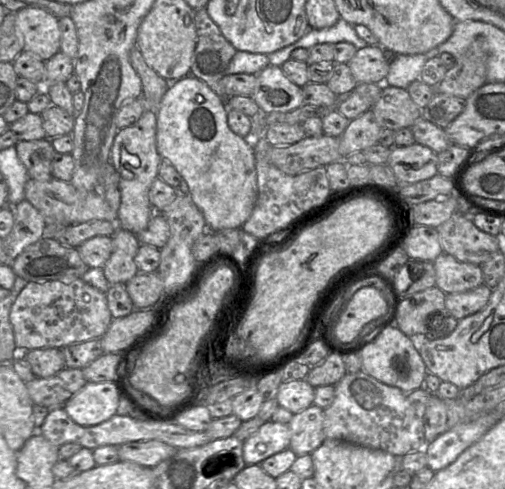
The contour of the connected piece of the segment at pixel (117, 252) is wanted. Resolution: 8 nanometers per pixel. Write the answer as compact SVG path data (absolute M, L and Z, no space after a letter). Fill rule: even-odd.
M117 228L112 236L113 251L103 272L110 285L128 283L139 273L136 255L141 243L137 235Z

